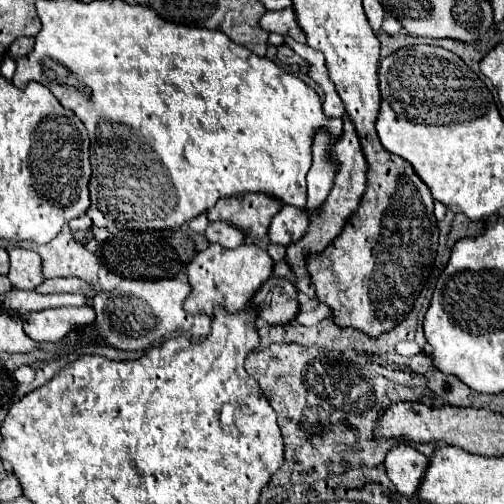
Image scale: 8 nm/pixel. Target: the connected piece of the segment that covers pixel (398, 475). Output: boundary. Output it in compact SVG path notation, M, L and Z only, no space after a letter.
M405 444L393 446L383 460L383 468L391 478L393 486L397 488L397 492L409 498L413 498L413 494L417 492L417 486L427 466L429 466L429 458Z

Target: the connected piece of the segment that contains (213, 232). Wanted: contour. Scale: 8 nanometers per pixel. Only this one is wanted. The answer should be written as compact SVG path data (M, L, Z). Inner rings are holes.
M211 222L205 230L205 236L209 242L225 248L237 248L245 242L245 234L241 234L241 230L235 226L229 226L229 222Z

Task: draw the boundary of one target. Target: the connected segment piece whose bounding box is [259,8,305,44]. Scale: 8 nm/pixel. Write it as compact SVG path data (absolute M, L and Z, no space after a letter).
M285 8L285 10L267 10L263 14L263 18L259 20L261 28L269 30L269 32L277 32L283 36L291 36L297 42L305 44L305 32L301 32L301 26L297 26L297 18L293 14L293 8Z

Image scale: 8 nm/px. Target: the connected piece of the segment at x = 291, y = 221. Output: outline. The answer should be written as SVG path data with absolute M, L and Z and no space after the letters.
M283 206L269 226L269 240L271 244L289 246L289 242L297 242L305 234L305 226L309 226L309 210Z

